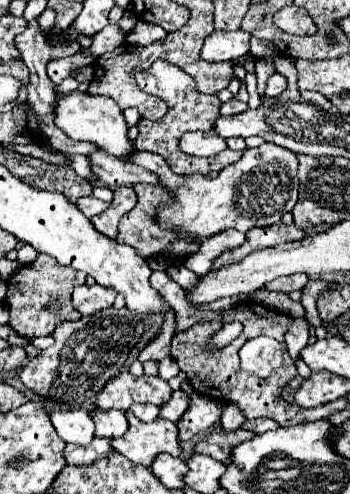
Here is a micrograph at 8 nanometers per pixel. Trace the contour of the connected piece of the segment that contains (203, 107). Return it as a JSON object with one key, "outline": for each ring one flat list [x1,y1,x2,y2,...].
{"outline":[[155,61,149,69,139,71,137,75,149,75,145,89,149,89,151,93,157,93,157,95,169,95,169,107,171,107,165,113,165,117,159,121,139,121,139,135,135,139,137,149,163,155,163,159,167,161,171,171,175,171,179,175,195,175,195,173,209,175,211,171,221,171,229,163,235,163,241,158,241,151,233,151,229,148,219,153,217,157,189,157,187,153,181,153,181,149,179,149,179,139,185,131,213,127,215,119,219,117,219,109,221,109,221,101,217,95,207,95,207,93,197,91,195,81,183,69,179,69,177,65,173,65,169,61]]}

